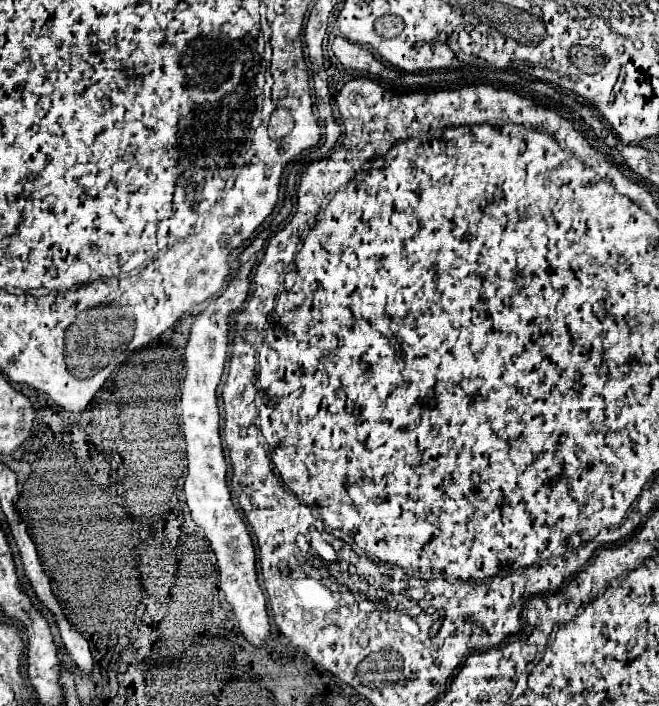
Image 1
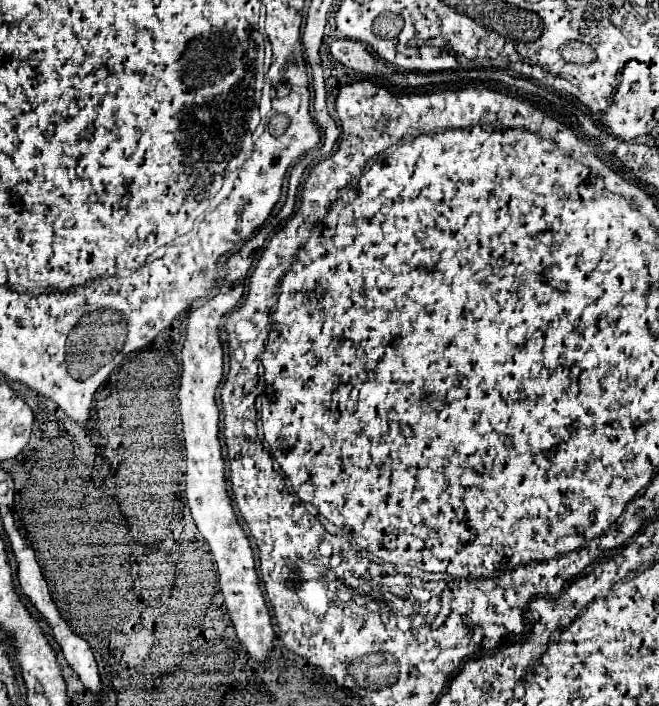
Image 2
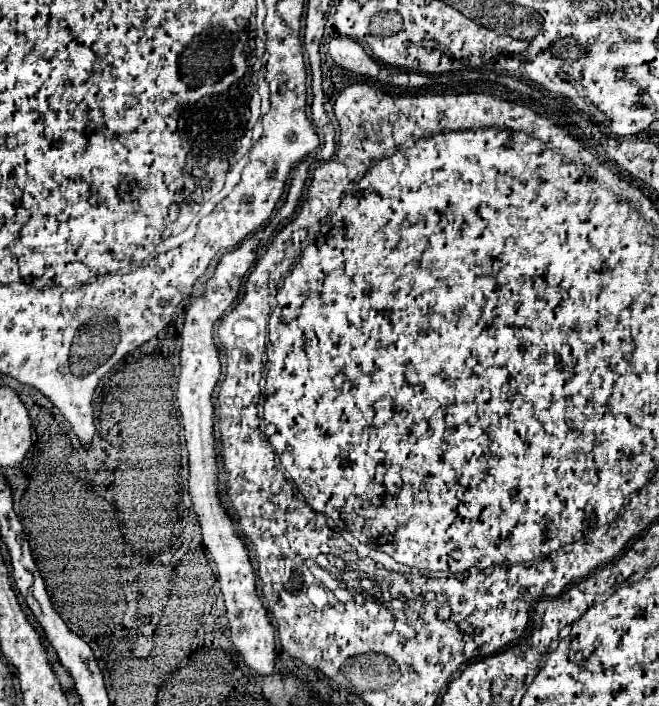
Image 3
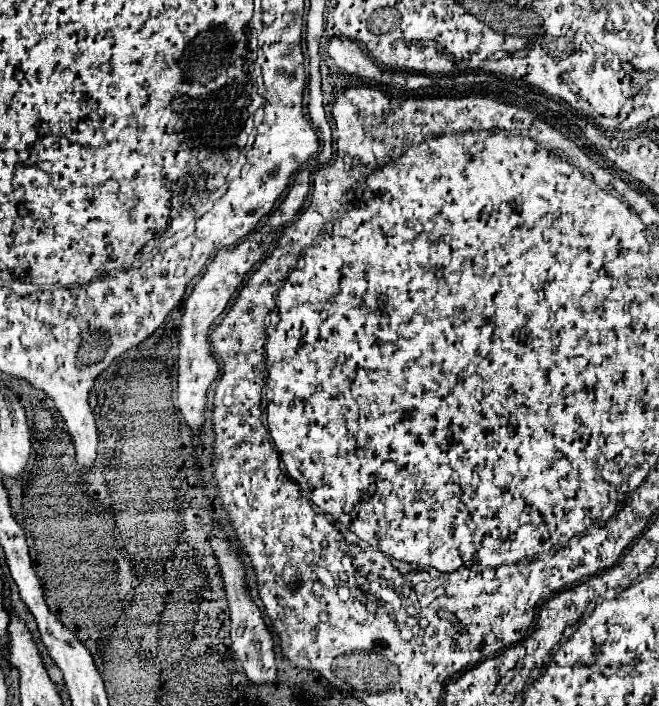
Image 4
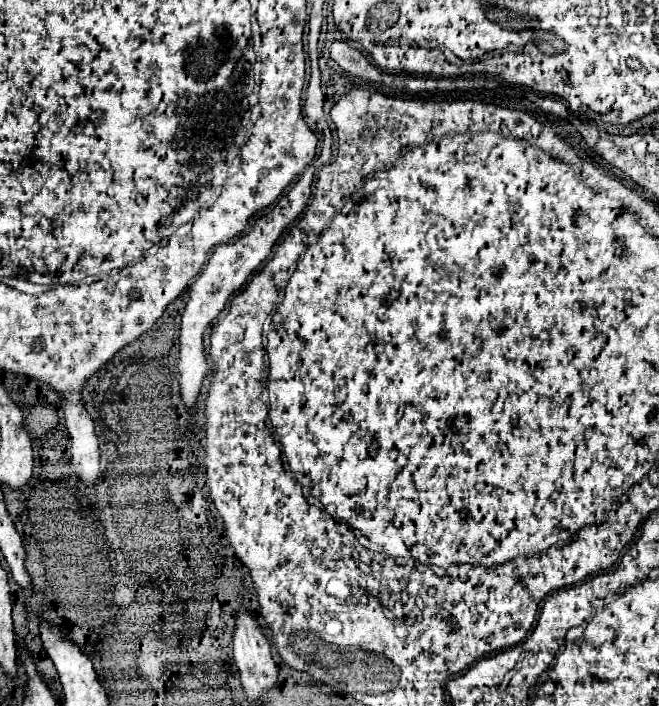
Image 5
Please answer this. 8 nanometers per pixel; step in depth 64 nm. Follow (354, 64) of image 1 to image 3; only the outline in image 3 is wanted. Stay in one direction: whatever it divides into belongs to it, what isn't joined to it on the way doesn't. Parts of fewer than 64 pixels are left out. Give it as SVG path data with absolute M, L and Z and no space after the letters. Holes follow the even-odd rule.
M334 38L330 44L330 56L336 60L338 66L352 70L356 74L366 74L366 76L376 76L380 70L380 64L366 54L360 42L352 38Z

